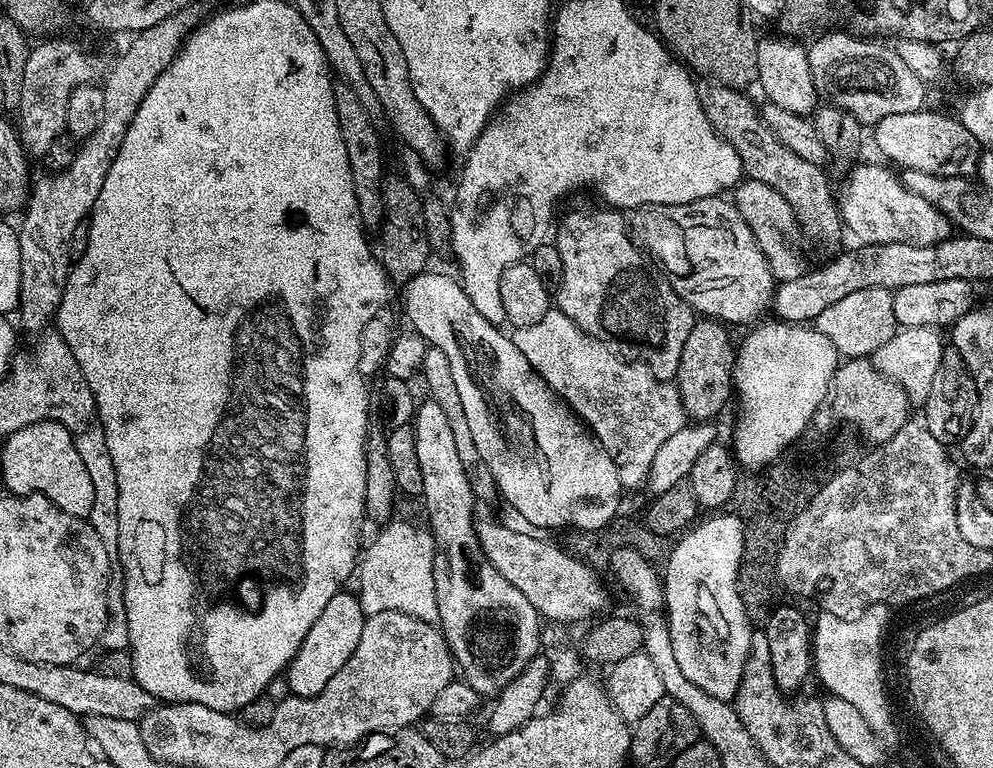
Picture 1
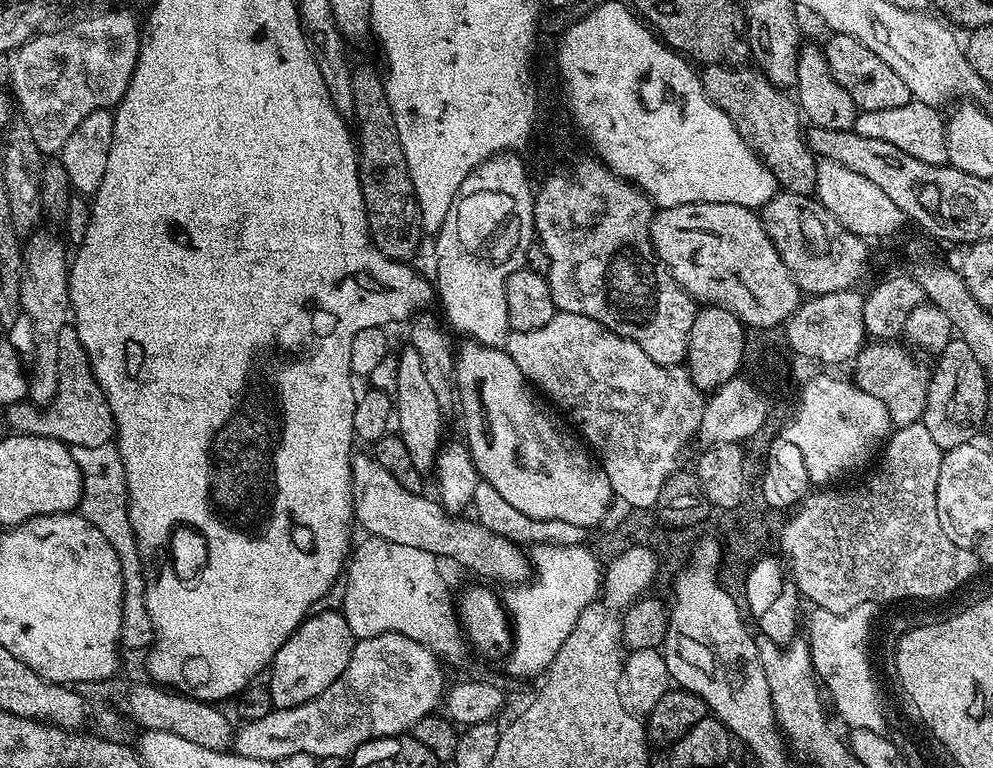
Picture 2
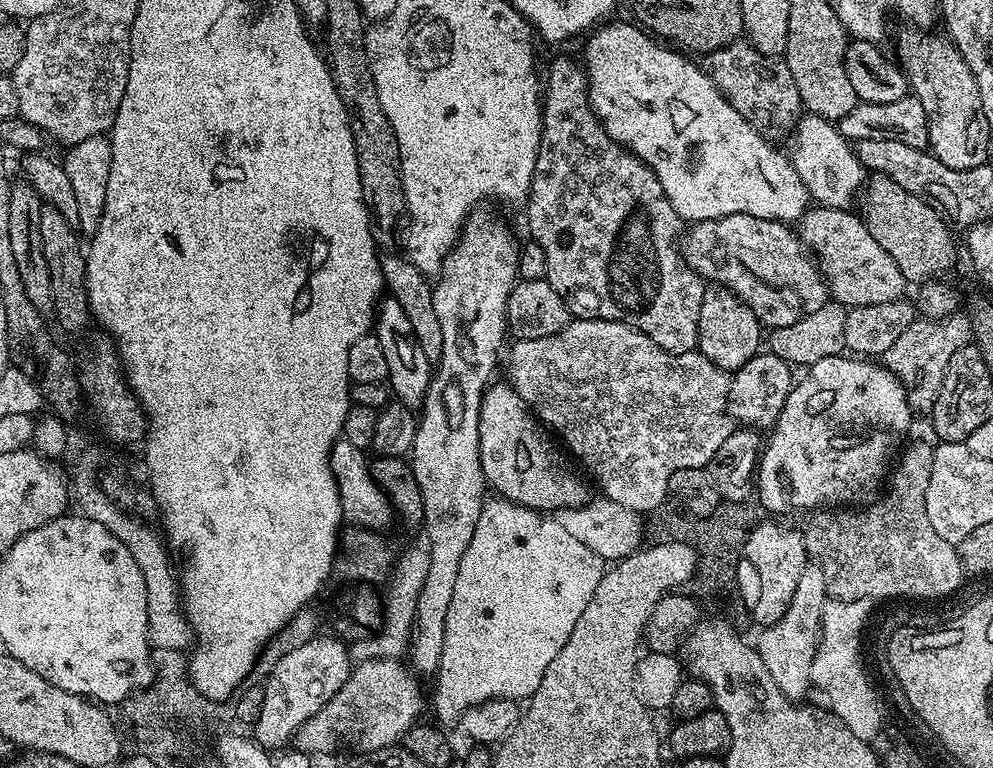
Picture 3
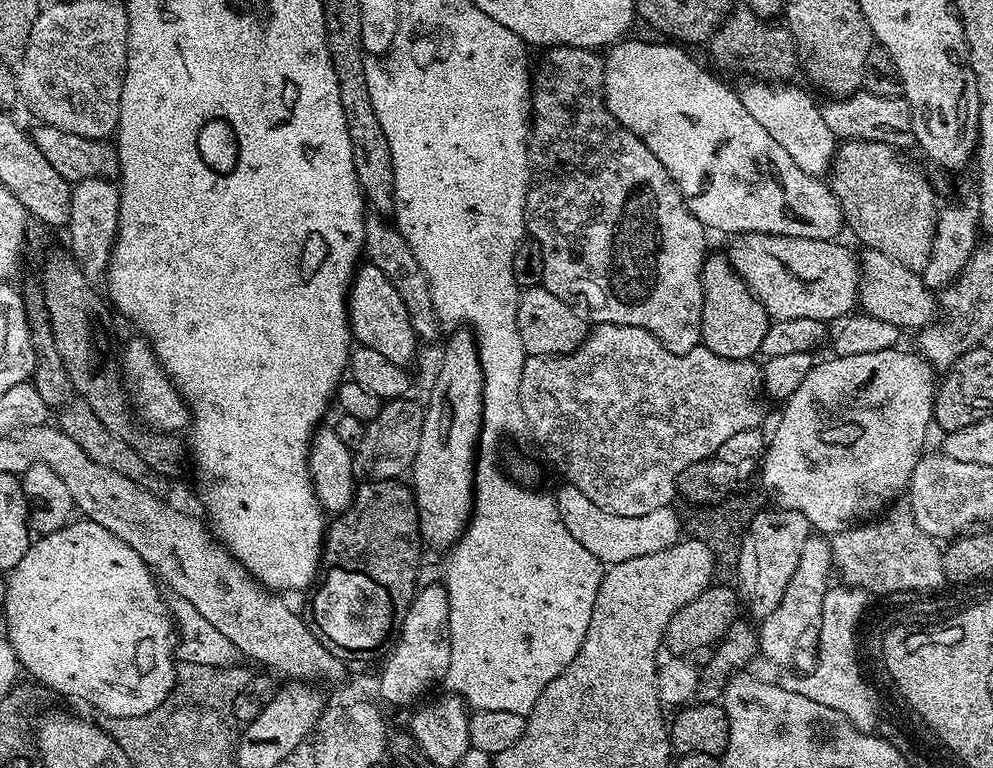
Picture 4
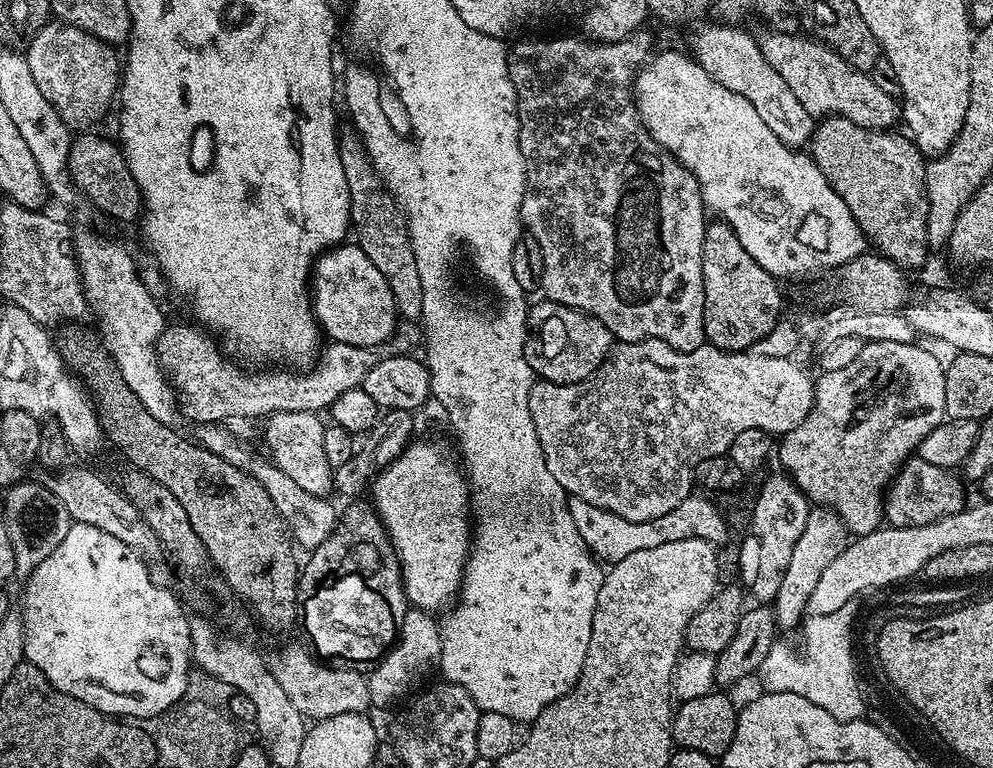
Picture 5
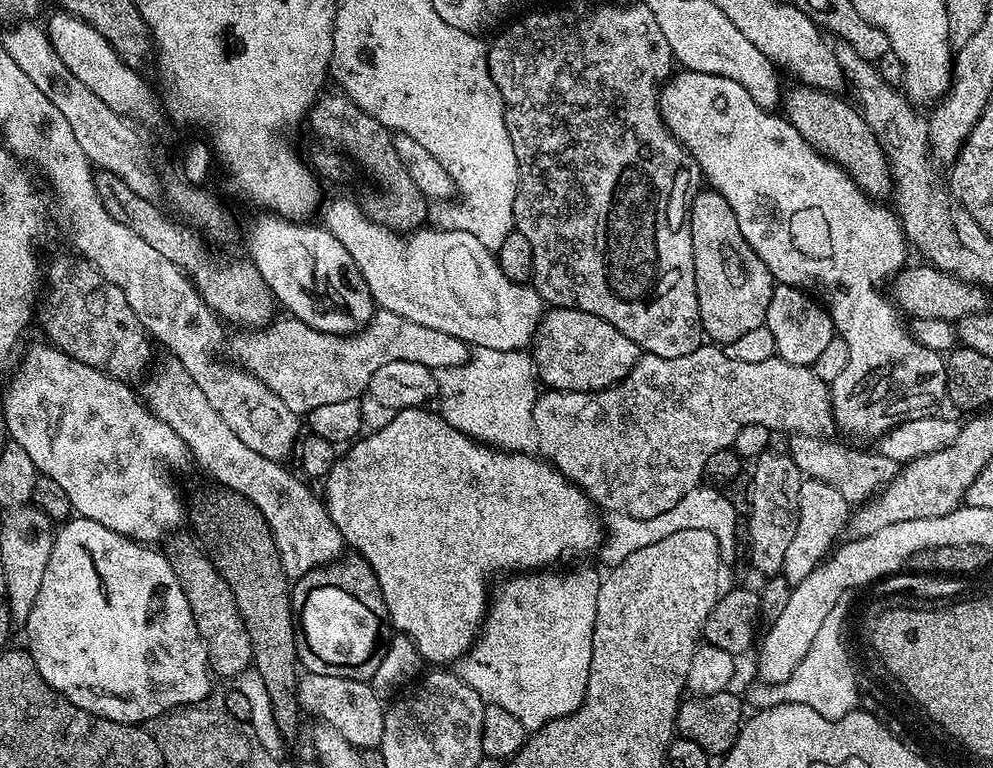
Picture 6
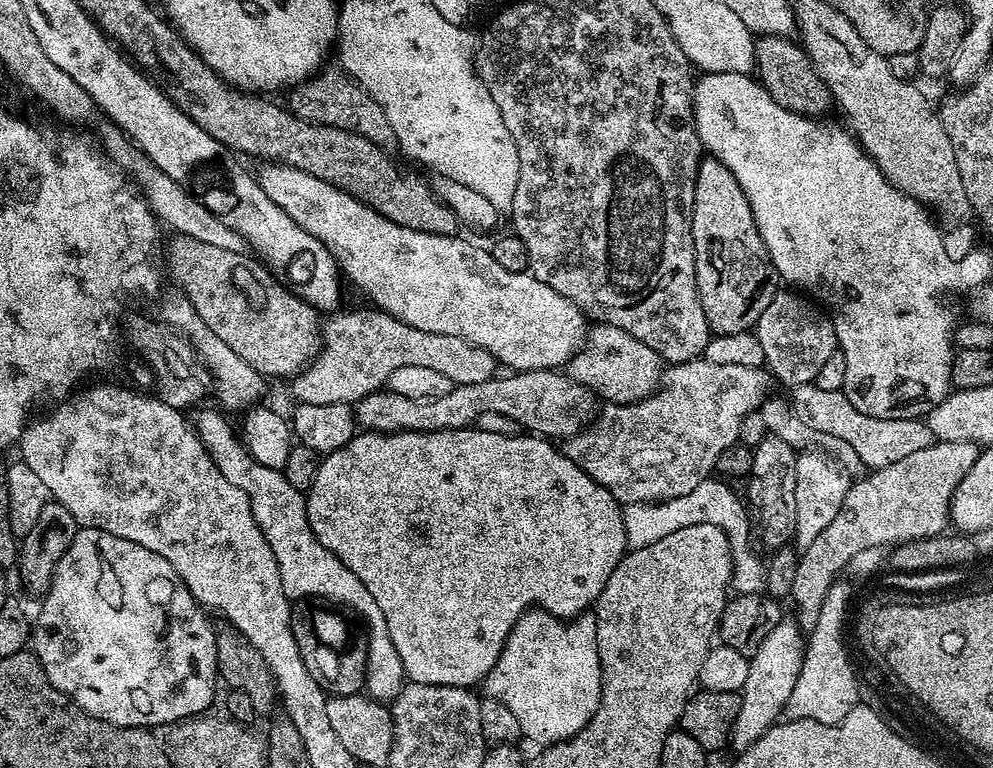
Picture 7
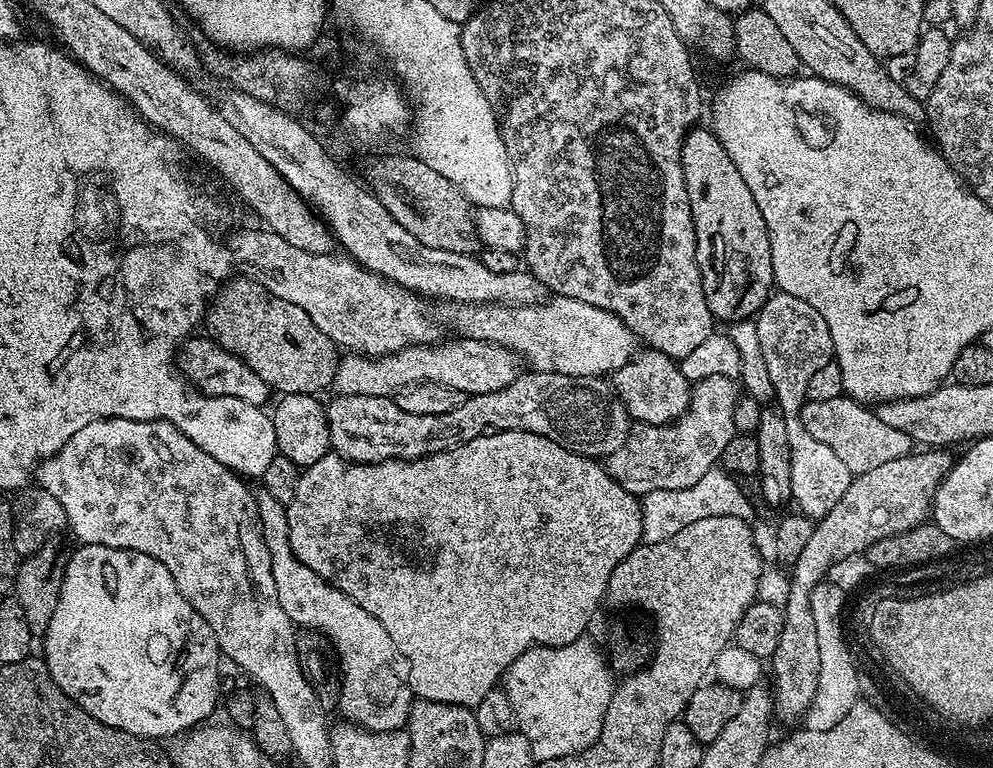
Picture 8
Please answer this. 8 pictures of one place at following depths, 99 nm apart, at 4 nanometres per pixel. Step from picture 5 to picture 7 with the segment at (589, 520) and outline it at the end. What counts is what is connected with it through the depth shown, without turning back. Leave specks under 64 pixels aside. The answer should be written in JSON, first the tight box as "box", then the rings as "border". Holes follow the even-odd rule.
{"box":[623,478,762,590],"border":[[[709,478],[703,480],[696,486],[696,494],[684,497],[680,495],[676,499],[657,501],[655,504],[634,503],[627,504],[623,507],[623,522],[626,526],[627,542],[630,550],[644,549],[646,546],[653,545],[661,538],[666,538],[669,534],[674,534],[676,528],[688,526],[694,522],[712,521],[712,524],[720,524],[728,528],[732,548],[736,554],[737,575],[740,590],[756,590],[762,586],[762,568],[760,576],[758,574],[758,562],[750,560],[746,550],[746,519],[750,517],[746,512],[742,512],[746,507],[743,497],[740,497],[730,488],[729,483],[718,478]]]}

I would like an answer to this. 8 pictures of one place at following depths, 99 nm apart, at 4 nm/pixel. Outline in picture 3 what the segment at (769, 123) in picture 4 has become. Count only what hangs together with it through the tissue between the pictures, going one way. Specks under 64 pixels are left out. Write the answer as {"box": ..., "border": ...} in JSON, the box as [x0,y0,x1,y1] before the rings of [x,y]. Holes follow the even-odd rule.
{"box":[790,114,866,208],"border":[[[809,114],[801,115],[794,129],[795,136],[790,159],[809,197],[826,208],[848,208],[866,183],[866,169],[857,158],[853,145],[835,123]]]}

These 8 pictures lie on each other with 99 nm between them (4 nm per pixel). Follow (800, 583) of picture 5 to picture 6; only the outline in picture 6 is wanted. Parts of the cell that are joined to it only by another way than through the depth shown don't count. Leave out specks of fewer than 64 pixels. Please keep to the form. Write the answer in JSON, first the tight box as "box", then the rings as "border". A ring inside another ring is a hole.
{"box":[782,480,850,585],"border":[[[809,480],[802,482],[802,490],[798,492],[798,526],[794,530],[794,539],[790,542],[790,547],[786,549],[786,558],[782,575],[786,577],[788,583],[795,585],[802,582],[824,563],[830,553],[837,547],[839,538],[850,524],[850,506],[834,486],[826,486],[826,482],[821,480]]]}

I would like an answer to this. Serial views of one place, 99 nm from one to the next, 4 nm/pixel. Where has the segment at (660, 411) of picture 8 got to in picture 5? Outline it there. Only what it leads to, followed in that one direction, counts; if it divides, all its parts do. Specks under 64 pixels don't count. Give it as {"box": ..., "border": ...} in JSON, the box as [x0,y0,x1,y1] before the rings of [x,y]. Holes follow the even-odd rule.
{"box":[524,298,614,384],"border":[[[547,298],[526,312],[524,353],[528,365],[541,381],[549,384],[577,384],[600,369],[614,348],[612,332],[598,318]]]}

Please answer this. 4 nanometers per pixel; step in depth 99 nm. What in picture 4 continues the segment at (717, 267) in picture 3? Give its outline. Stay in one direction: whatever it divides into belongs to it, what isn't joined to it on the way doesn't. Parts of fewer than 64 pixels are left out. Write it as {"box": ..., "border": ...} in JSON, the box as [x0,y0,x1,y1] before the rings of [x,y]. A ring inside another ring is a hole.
{"box":[726,232,860,322],"border":[[[746,232],[735,237],[736,240],[726,249],[728,260],[734,266],[734,270],[746,282],[746,286],[762,302],[764,309],[768,311],[772,320],[789,320],[790,318],[814,318],[825,322],[839,321],[841,316],[847,316],[857,307],[860,299],[860,262],[857,253],[852,253],[846,245],[836,240],[807,240],[806,238],[794,238],[793,236],[775,236],[774,234],[762,234],[761,232]]]}

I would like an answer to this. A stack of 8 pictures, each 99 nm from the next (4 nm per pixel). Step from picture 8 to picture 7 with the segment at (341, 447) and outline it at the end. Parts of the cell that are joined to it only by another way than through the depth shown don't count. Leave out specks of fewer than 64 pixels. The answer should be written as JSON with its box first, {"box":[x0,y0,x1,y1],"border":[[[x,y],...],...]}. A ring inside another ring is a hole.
{"box":[354,368,598,438],"border":[[[543,368],[533,372],[497,375],[486,382],[458,384],[450,394],[433,400],[411,400],[387,390],[372,392],[356,401],[354,415],[361,429],[373,432],[441,432],[475,425],[487,412],[502,414],[513,425],[545,438],[577,436],[598,415],[598,397],[560,370]]]}

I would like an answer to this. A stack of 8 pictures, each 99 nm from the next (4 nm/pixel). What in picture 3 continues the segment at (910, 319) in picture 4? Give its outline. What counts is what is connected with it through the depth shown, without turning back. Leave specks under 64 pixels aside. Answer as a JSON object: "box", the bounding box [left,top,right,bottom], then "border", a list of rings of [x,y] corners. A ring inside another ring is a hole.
{"box":[798,207,906,309],"border":[[[813,207],[800,217],[798,235],[800,243],[810,250],[828,283],[831,299],[845,309],[882,306],[905,295],[906,281],[902,270],[898,270],[898,266],[894,266],[894,258],[874,242],[870,230],[855,211]]]}

